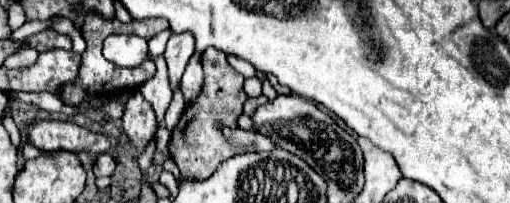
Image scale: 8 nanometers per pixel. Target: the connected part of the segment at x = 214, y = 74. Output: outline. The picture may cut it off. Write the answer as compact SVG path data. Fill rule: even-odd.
M206 49L202 53L202 65L204 65L204 89L202 95L184 111L184 127L182 117L180 123L172 131L172 143L170 143L170 155L174 157L180 175L184 179L208 179L214 169L234 153L242 153L226 143L222 137L222 127L236 127L236 117L242 113L242 105L248 99L242 83L244 77L232 69L226 55L218 49Z

